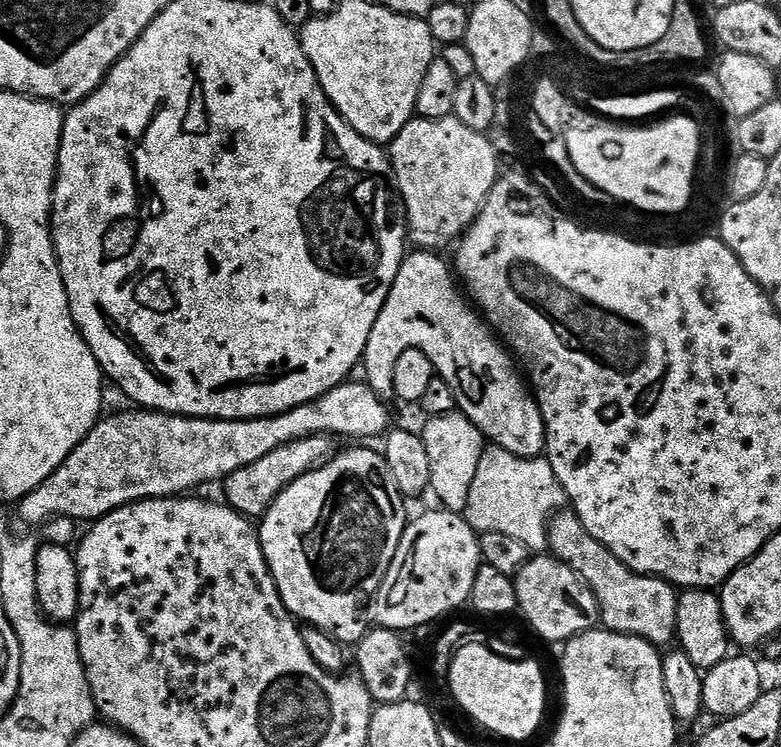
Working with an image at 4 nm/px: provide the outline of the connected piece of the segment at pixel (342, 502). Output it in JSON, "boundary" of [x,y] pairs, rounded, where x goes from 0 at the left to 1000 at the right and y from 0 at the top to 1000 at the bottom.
{"boundary":[[[451,597],[456,600],[446,600],[434,604],[425,614],[420,616],[410,627],[392,633],[387,640],[382,640],[371,651],[366,651],[361,656],[361,661],[356,661],[356,667],[351,672],[351,677],[346,677],[346,683],[332,697],[330,711],[333,714],[333,730],[338,738],[338,746],[343,754],[343,766],[351,774],[356,795],[361,801],[361,806],[366,811],[366,817],[380,831],[389,835],[401,835],[403,841],[411,841],[417,849],[423,849],[434,862],[442,865],[456,865],[465,855],[469,841],[460,835],[461,818],[466,813],[478,807],[481,791],[487,788],[487,780],[494,774],[494,768],[499,763],[499,752],[504,752],[504,742],[512,730],[512,722],[519,707],[525,700],[525,689],[517,681],[520,667],[510,656],[510,645],[504,645],[504,635],[499,635],[499,624],[494,618],[494,613],[485,604],[481,605],[476,597]]]}

